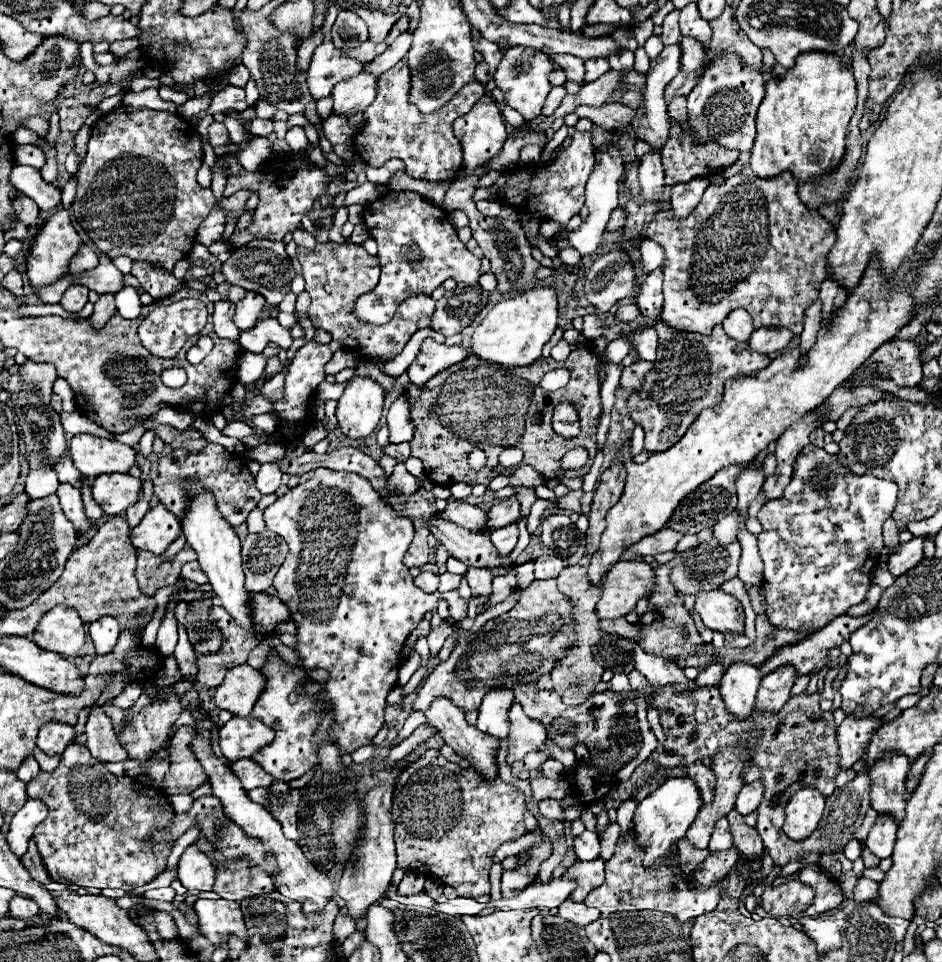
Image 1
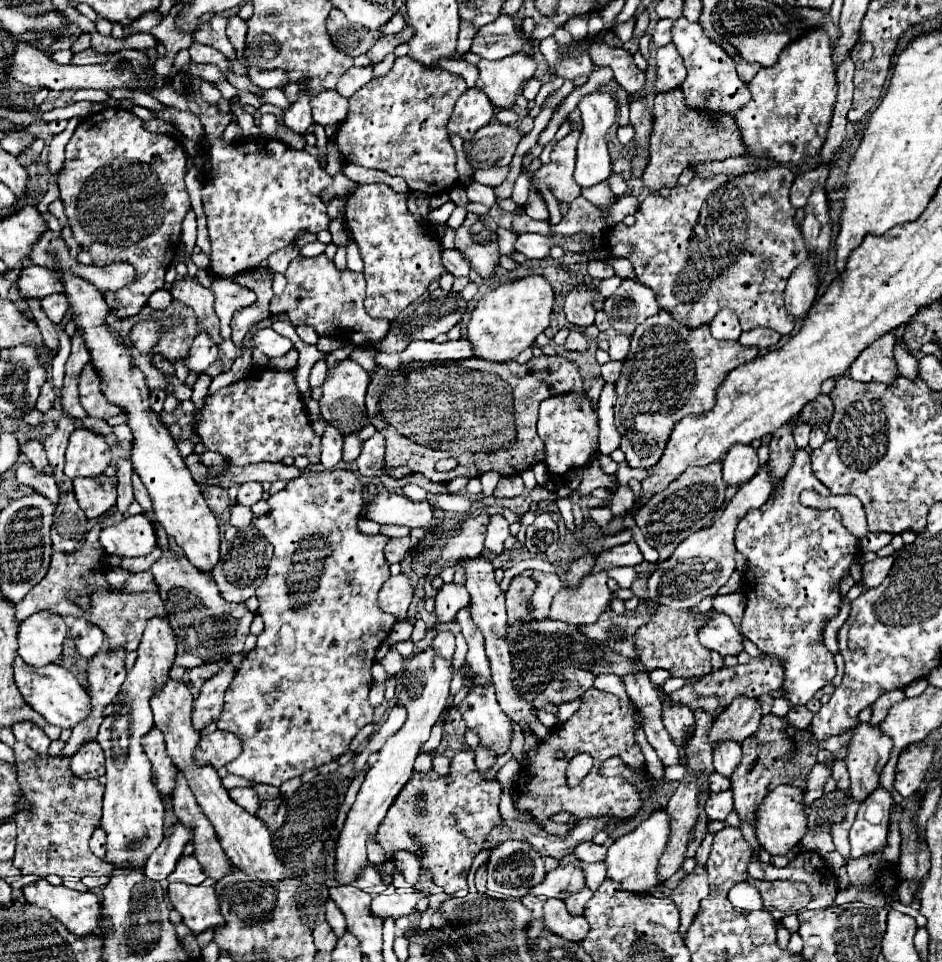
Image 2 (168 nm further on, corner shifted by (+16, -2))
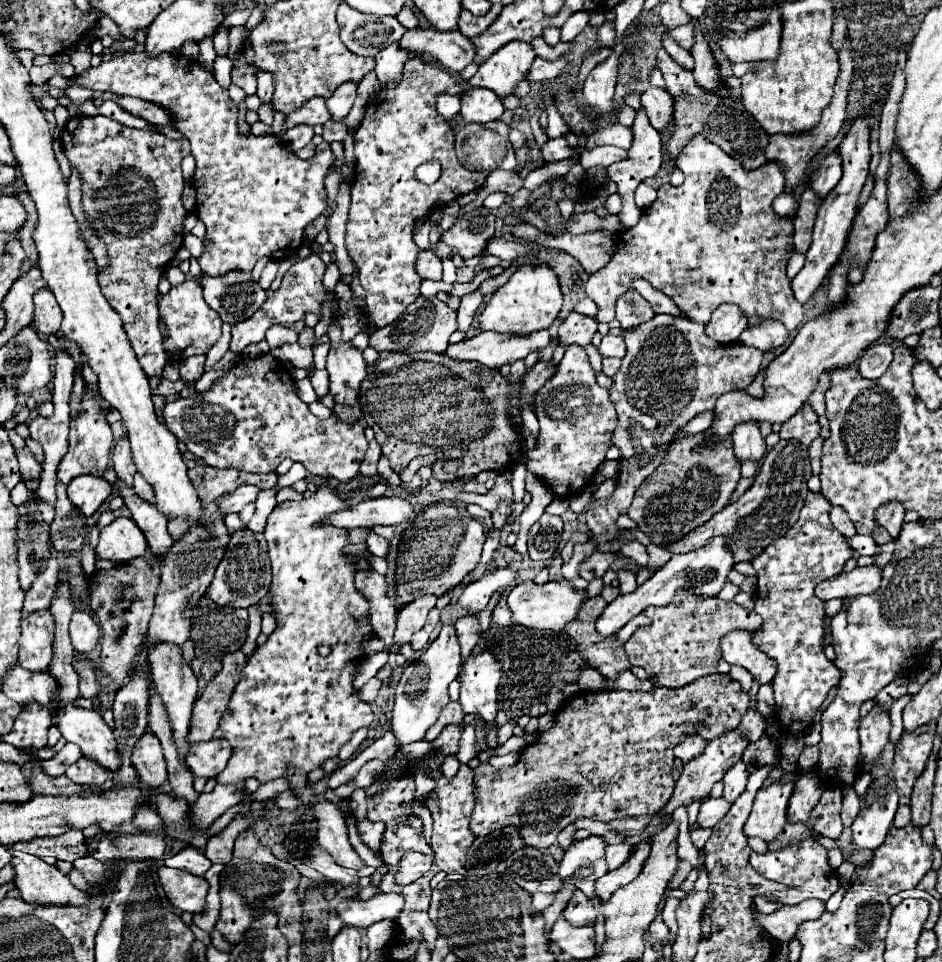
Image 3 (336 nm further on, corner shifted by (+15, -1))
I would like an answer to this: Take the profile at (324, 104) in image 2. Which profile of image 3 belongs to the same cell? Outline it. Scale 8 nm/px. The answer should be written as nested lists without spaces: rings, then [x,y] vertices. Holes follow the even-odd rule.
[[[315,97],[311,101],[307,101],[305,105],[301,105],[297,111],[289,113],[287,119],[285,119],[285,129],[293,129],[297,125],[309,125],[309,127],[315,127],[315,125],[323,125],[327,123],[331,117],[329,117],[329,111],[325,109],[325,99],[321,97]]]

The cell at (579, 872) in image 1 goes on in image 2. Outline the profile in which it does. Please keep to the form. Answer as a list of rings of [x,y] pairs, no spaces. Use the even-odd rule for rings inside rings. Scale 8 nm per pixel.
[[[584,886],[582,890],[578,890],[576,894],[568,896],[564,902],[566,902],[566,908],[572,912],[572,914],[582,914],[584,910],[584,904],[592,898],[592,890],[588,886]]]

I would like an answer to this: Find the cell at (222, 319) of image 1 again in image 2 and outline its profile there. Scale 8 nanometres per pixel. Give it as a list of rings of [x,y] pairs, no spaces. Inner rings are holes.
[[[200,332],[190,348],[190,354],[186,358],[186,366],[192,372],[204,372],[214,360],[218,358],[218,346],[216,342],[210,338],[208,332]]]

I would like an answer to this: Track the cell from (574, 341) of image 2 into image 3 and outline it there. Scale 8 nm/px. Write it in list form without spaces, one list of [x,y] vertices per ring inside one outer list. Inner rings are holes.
[[[575,345],[565,351],[555,375],[535,393],[535,415],[539,421],[539,441],[533,451],[527,451],[527,469],[539,475],[539,479],[559,497],[573,497],[589,485],[593,473],[605,461],[605,453],[613,445],[613,429],[617,427],[617,415],[609,399],[609,391],[597,385],[585,349],[577,349]]]

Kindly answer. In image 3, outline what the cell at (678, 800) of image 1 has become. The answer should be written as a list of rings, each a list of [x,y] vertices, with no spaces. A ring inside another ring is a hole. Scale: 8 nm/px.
[[[637,845],[627,863],[623,863],[619,869],[609,871],[607,875],[599,877],[595,881],[595,895],[605,903],[619,887],[631,883],[641,873],[643,863],[645,863],[645,859],[649,855],[649,849],[651,849],[651,845]]]

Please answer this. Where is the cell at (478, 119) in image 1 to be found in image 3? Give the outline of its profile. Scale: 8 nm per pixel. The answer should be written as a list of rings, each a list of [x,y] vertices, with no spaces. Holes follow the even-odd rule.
[[[471,87],[461,97],[461,115],[469,123],[487,123],[503,115],[501,99],[483,87]]]

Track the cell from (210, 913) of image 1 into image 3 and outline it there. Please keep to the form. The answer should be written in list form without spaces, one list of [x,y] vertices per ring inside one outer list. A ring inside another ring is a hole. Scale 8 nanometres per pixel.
[[[161,865],[159,867],[159,881],[169,903],[179,911],[201,913],[205,907],[205,897],[209,891],[209,883],[203,877],[191,875],[181,869],[171,869]]]

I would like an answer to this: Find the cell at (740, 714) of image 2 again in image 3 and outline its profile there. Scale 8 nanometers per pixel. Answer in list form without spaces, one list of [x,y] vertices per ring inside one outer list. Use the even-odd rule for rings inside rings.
[[[729,731],[729,733],[725,733],[725,737],[717,737],[717,741],[709,741],[707,747],[705,747],[705,753],[703,753],[701,757],[689,761],[689,765],[683,767],[683,773],[681,773],[677,785],[675,785],[675,791],[673,791],[669,803],[667,803],[665,809],[663,809],[663,819],[665,819],[663,823],[669,823],[669,817],[673,815],[673,811],[675,811],[679,805],[689,807],[693,801],[703,801],[703,799],[711,793],[713,785],[715,785],[717,781],[721,781],[723,775],[725,775],[737,761],[741,761],[741,755],[743,755],[745,747],[747,747],[747,741],[745,741],[745,737],[741,737],[741,733],[737,733],[737,731]]]

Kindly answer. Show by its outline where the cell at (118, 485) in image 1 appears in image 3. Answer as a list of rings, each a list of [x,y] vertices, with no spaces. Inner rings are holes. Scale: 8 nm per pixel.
[[[81,475],[67,485],[67,495],[71,503],[79,507],[85,517],[91,517],[99,509],[99,505],[105,503],[111,491],[113,485],[107,483],[103,477],[95,475]]]

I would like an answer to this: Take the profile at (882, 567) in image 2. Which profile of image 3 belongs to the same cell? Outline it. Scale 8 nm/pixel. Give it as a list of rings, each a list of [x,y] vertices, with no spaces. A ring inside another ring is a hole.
[[[875,565],[869,567],[855,567],[849,573],[839,573],[829,581],[821,581],[815,589],[815,595],[821,601],[829,599],[849,599],[859,595],[869,595],[877,591],[881,583],[881,569]]]

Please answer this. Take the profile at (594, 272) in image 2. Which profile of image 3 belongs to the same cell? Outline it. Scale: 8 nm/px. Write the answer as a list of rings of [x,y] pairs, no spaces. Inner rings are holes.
[[[695,135],[685,149],[677,155],[677,167],[683,171],[685,181],[681,187],[663,185],[657,191],[657,199],[643,209],[641,221],[619,235],[617,253],[609,265],[593,273],[585,283],[585,293],[597,305],[597,321],[609,323],[615,317],[615,303],[621,295],[633,289],[633,279],[647,279],[653,289],[665,293],[685,317],[697,323],[709,323],[711,313],[723,305],[737,305],[747,317],[749,325],[759,325],[765,319],[781,321],[789,331],[795,331],[803,321],[803,305],[797,303],[787,279],[785,267],[791,255],[787,243],[793,241],[793,223],[773,213],[773,199],[783,193],[785,177],[777,163],[767,163],[753,173],[745,173],[741,163],[727,157],[717,145],[701,135]]]

